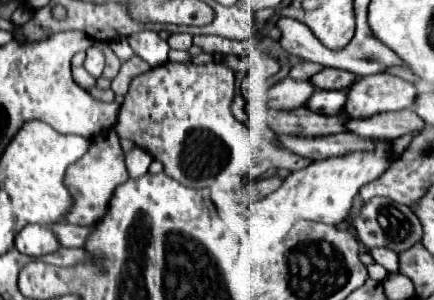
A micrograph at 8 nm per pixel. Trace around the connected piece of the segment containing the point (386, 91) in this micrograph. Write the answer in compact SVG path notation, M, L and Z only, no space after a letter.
M384 72L364 76L352 84L352 88L348 88L348 102L344 106L344 112L350 118L368 118L380 112L412 108L414 100L414 84Z

